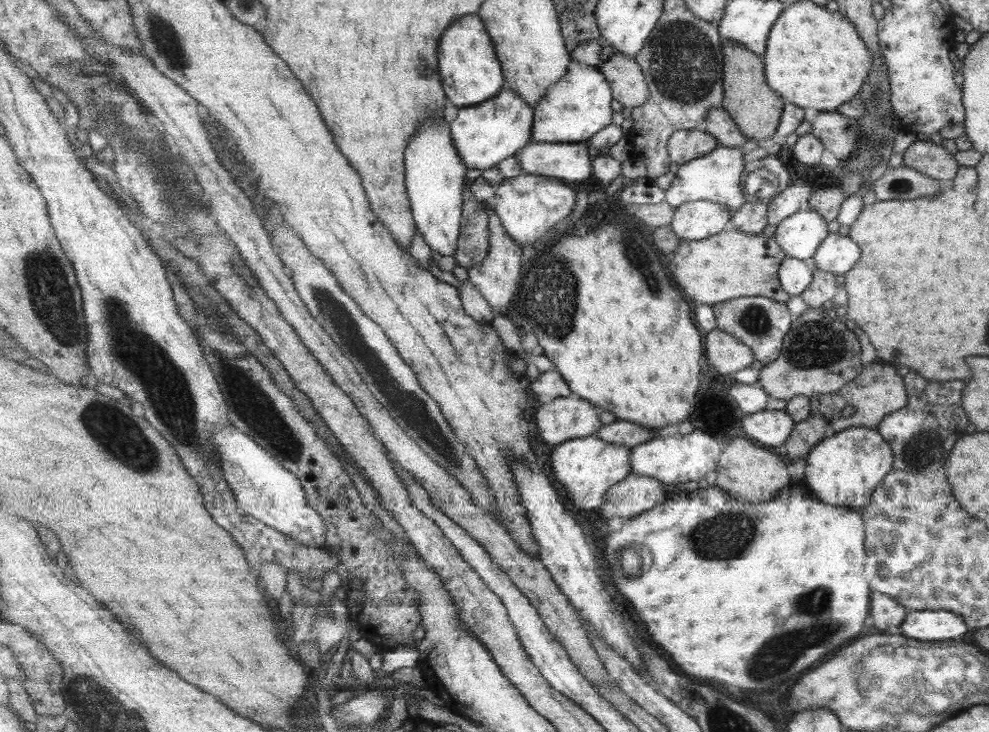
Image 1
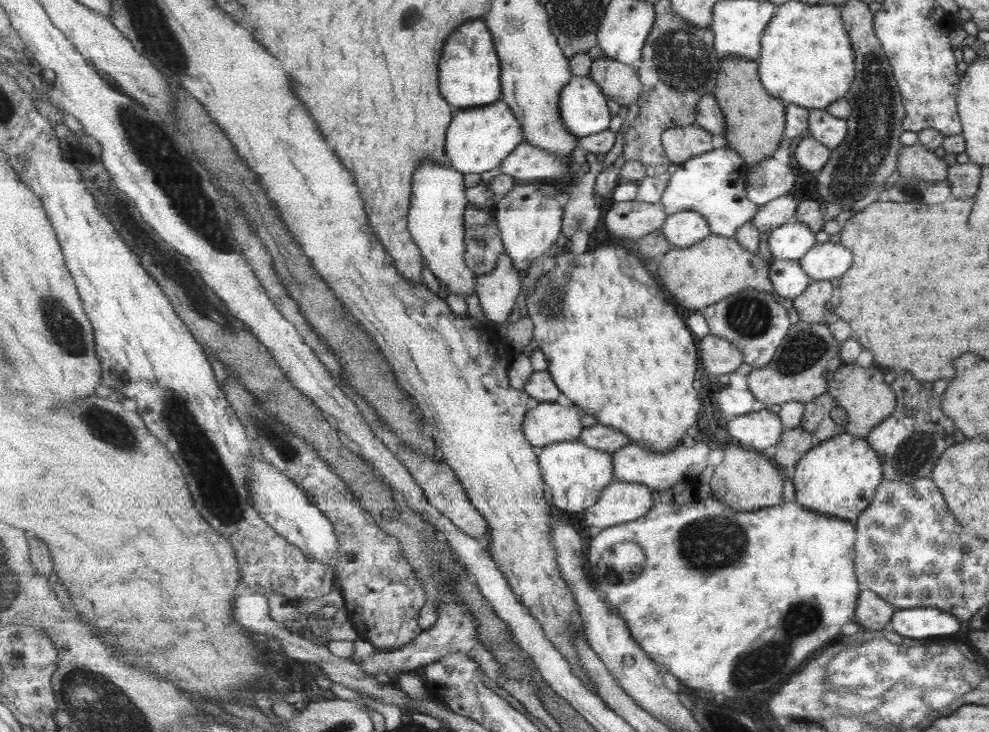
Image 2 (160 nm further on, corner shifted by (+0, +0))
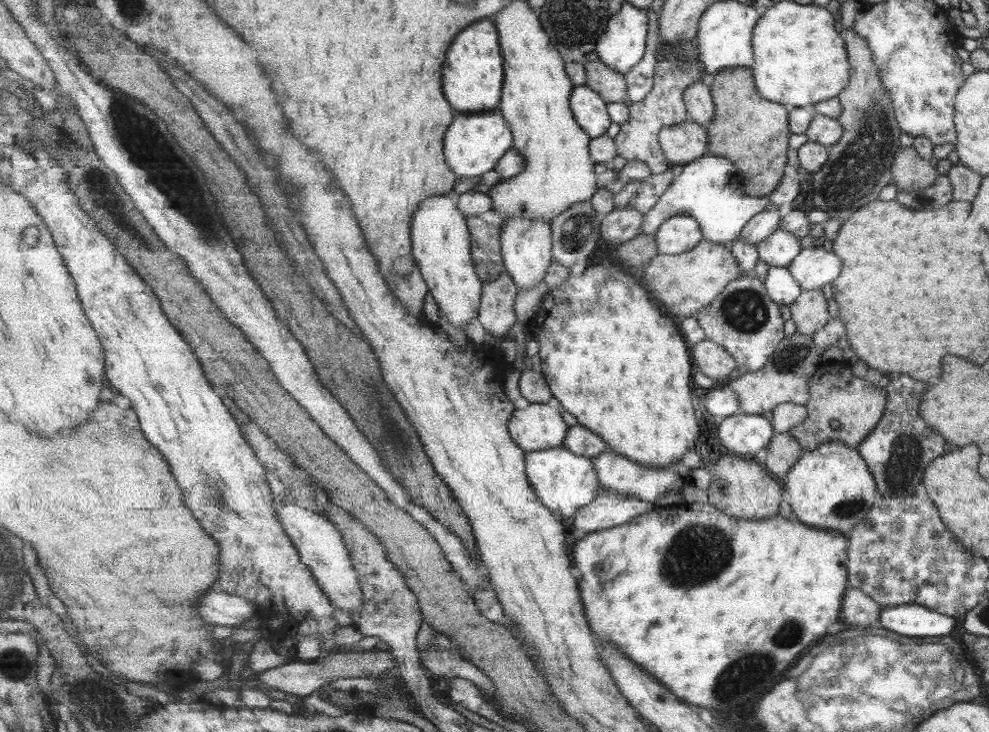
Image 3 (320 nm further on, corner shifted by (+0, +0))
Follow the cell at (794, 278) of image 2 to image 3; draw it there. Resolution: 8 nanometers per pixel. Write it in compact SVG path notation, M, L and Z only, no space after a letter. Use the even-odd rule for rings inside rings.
M771 266L765 278L766 287L771 302L779 306L789 306L801 294L800 286L789 274L787 267L775 268Z

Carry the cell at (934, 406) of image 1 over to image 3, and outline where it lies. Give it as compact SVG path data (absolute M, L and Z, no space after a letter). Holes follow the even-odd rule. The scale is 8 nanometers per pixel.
M899 376L895 382L890 380L883 388L886 391L886 410L882 419L856 448L874 477L877 494L885 498L925 496L923 473L933 458L943 452L943 438L925 428L925 419L920 416L917 404L923 388L925 384L915 382L909 376Z

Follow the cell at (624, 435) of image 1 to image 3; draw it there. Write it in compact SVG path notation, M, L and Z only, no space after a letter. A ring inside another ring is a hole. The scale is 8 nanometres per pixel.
M581 423L567 429L564 446L573 454L583 455L587 458L594 458L609 450L610 444L599 434L585 428Z

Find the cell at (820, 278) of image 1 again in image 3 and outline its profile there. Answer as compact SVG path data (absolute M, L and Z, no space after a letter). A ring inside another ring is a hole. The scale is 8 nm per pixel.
M820 289L801 292L789 305L789 310L799 334L812 335L830 320L826 299Z

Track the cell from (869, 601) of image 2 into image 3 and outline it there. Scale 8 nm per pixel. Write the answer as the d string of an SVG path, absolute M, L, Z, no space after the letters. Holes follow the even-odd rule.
M847 588L842 598L843 624L857 624L857 626L869 626L877 624L880 604L865 596L857 588Z

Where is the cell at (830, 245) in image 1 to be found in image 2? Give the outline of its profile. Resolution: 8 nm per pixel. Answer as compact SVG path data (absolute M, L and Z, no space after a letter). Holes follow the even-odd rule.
M815 243L798 260L801 270L811 281L841 278L850 268L853 258L850 250L839 243Z

